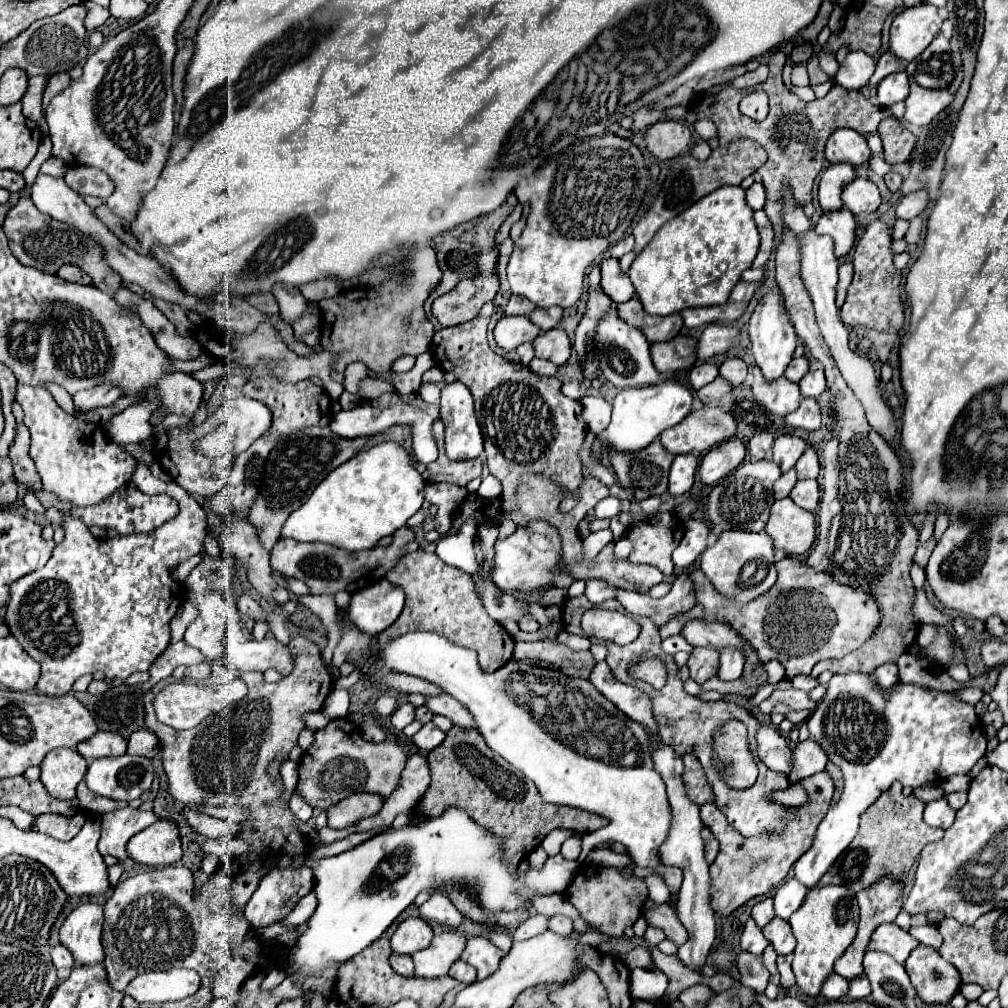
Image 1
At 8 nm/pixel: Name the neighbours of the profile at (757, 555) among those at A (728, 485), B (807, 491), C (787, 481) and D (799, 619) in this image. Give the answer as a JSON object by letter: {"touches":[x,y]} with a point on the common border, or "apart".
{"A":{"touches":[742,529]},"B":"apart","C":"apart","D":{"touches":[731,598]}}

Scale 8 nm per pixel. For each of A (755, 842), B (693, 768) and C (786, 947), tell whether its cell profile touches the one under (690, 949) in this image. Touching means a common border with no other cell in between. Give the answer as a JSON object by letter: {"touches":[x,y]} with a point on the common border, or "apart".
{"A":{"touches":[709,893]},"B":{"touches":[684,785]},"C":"apart"}

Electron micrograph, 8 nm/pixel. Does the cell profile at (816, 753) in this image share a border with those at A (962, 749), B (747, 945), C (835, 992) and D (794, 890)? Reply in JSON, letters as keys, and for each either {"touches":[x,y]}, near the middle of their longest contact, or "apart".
{"A":{"touches":[820,746]},"B":"apart","C":"apart","D":"apart"}

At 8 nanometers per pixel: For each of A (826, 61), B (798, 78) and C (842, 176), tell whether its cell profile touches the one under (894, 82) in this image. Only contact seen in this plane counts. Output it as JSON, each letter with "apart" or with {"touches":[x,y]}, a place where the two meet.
{"A":"apart","B":"apart","C":"apart"}

